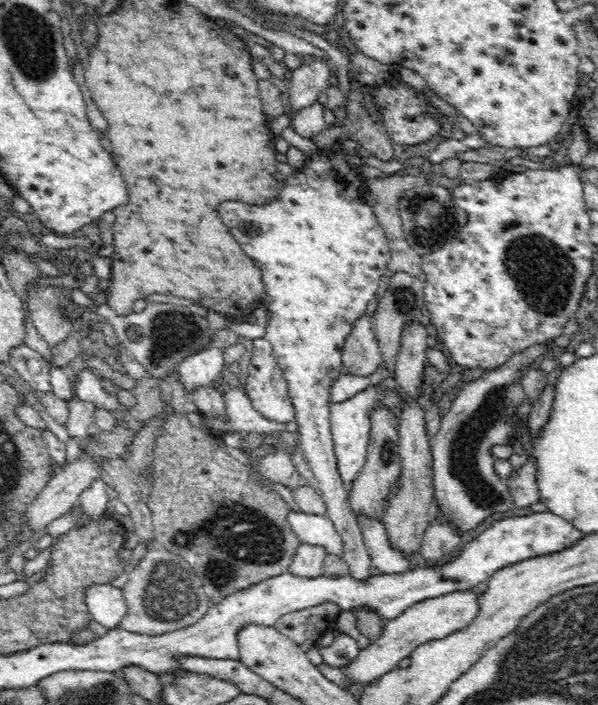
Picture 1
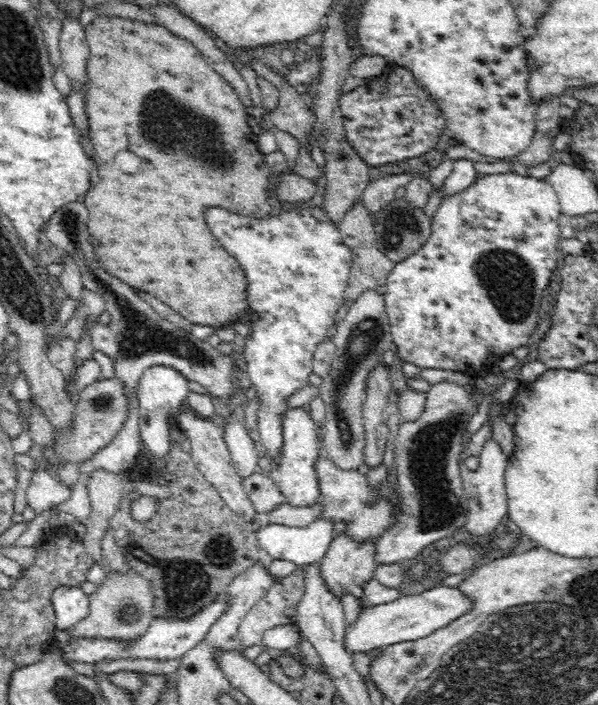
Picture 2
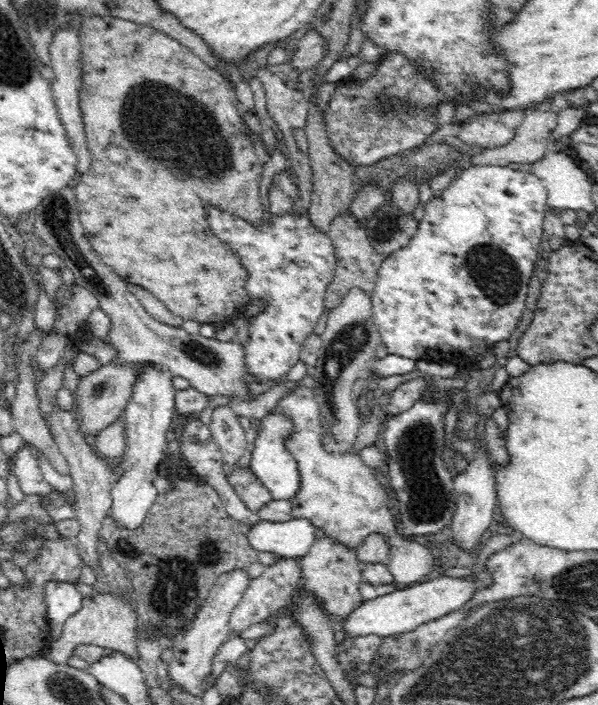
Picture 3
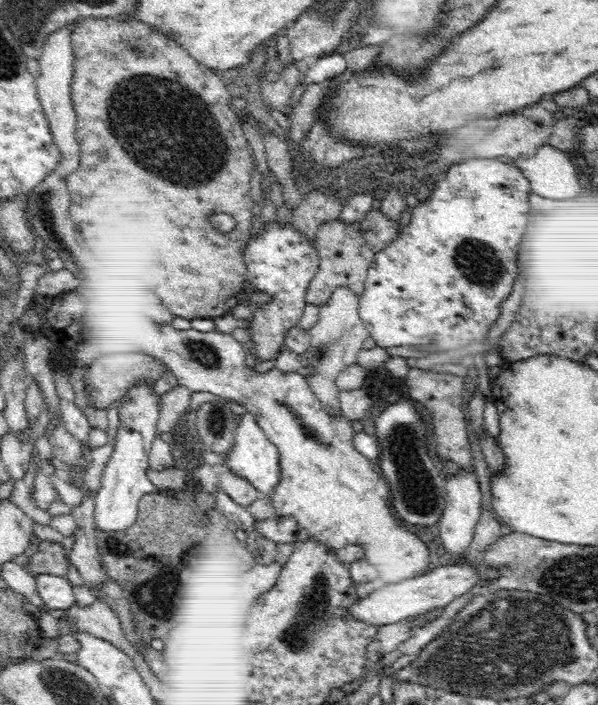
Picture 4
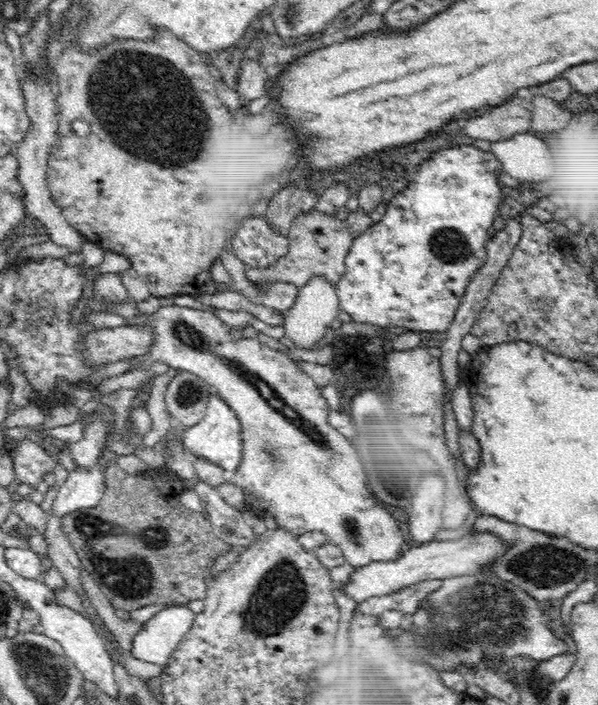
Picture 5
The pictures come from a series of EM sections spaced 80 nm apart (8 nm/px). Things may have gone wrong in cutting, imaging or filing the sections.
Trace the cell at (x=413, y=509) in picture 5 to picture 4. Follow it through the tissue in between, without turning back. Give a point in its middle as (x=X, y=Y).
(x=465, y=497)

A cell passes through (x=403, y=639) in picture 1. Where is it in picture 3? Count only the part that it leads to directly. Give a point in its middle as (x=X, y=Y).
(x=404, y=611)

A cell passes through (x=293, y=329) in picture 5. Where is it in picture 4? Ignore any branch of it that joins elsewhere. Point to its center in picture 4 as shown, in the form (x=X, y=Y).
(x=340, y=336)

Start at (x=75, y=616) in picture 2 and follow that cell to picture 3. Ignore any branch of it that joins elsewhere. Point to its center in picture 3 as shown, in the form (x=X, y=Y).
(x=64, y=600)

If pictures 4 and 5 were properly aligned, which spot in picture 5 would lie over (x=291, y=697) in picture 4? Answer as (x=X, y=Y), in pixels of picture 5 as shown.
(x=266, y=682)

